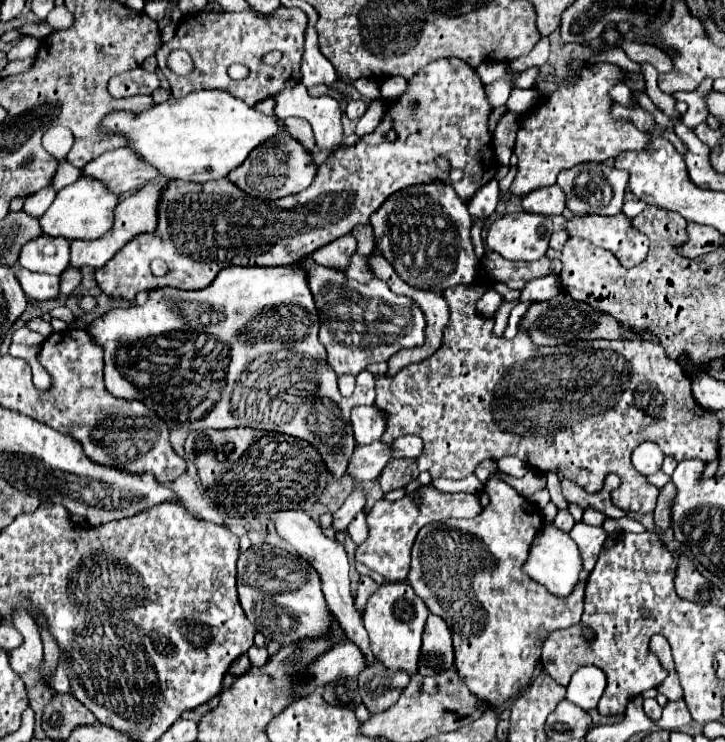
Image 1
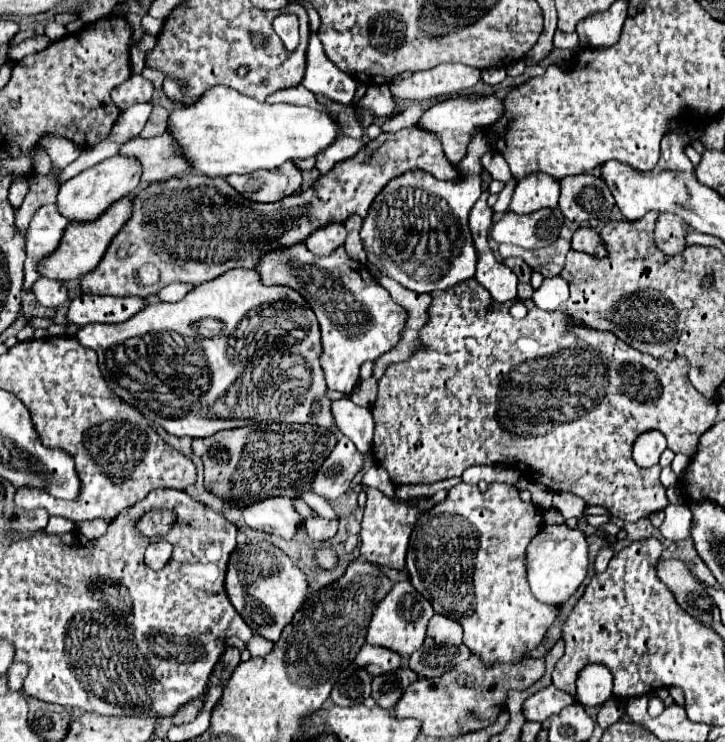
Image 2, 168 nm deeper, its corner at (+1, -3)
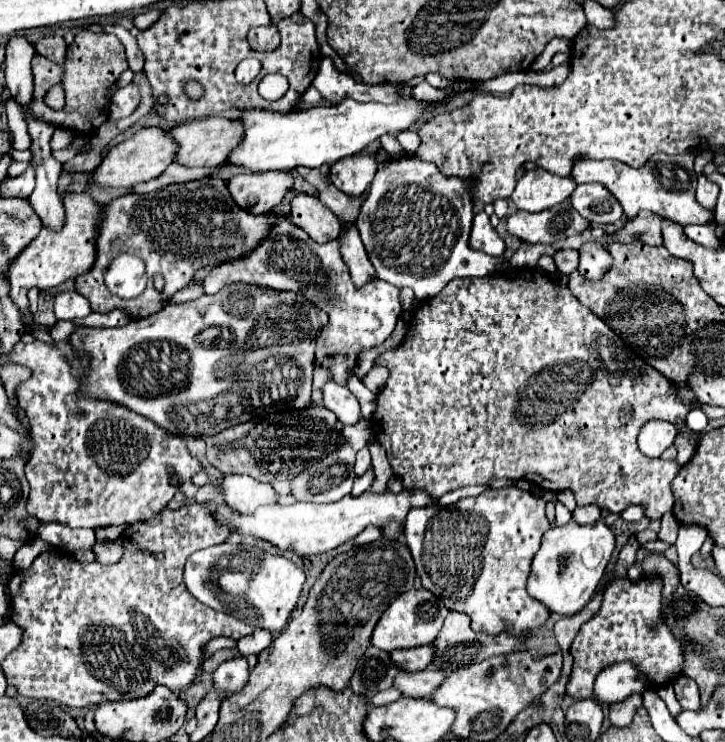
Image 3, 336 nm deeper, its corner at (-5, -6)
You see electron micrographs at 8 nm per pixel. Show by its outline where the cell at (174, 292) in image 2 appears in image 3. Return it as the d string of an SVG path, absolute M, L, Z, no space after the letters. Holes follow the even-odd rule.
M280 221L272 233L262 241L260 249L246 257L244 261L216 265L202 283L206 295L220 291L232 283L262 285L276 291L302 293L310 303L328 313L330 323L322 329L316 341L316 371L314 387L322 389L326 381L346 385L350 373L354 371L360 353L382 345L394 331L398 317L402 313L400 289L388 285L386 281L374 279L362 287L356 287L346 263L340 255L340 241L330 241L328 245L316 245L312 239L300 231L292 221Z

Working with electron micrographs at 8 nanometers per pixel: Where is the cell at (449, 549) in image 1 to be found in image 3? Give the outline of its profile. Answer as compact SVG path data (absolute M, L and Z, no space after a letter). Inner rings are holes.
M508 487L486 491L478 497L466 497L446 507L428 505L410 509L404 523L404 537L416 563L416 573L422 579L422 587L442 599L450 611L468 613L476 633L510 633L512 637L520 637L522 633L542 629L550 617L550 609L528 595L526 581L542 533L550 527L550 521L544 515L544 505L544 499L534 499L524 489Z

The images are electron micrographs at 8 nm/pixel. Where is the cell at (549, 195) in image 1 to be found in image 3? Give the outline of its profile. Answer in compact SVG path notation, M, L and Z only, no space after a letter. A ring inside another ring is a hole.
M534 169L522 175L510 199L516 209L536 213L550 209L560 201L566 201L574 189L576 183L572 177L560 177L544 169Z

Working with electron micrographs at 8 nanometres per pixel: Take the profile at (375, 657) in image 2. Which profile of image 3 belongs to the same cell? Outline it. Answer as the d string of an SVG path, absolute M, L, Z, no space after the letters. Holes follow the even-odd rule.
M432 645L420 649L396 649L390 651L390 659L400 671L422 671L432 661Z

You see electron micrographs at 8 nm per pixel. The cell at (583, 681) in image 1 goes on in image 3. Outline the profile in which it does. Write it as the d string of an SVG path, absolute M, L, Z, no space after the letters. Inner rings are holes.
M614 663L604 667L594 683L594 697L600 703L618 703L632 693L646 691L646 681L642 681L636 669L628 663Z

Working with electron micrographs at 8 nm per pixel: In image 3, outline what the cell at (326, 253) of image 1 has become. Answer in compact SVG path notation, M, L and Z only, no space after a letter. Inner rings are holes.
M304 193L292 197L290 221L296 223L300 229L304 229L310 235L310 239L320 245L338 239L342 231L338 217L316 197Z

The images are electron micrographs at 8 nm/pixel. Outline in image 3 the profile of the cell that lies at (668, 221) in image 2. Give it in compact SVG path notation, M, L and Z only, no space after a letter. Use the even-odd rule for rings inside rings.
M640 211L632 221L628 219L626 225L608 237L608 241L604 243L604 247L608 247L610 243L628 243L634 239L640 239L644 243L648 243L650 247L660 247L662 245L662 221L664 217L652 213L652 211Z

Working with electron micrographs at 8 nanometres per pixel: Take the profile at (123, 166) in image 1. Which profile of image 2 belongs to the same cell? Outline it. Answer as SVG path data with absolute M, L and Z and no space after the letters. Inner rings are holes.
M168 130L154 138L132 138L120 152L126 156L136 156L142 162L144 184L164 182L190 170L190 162L178 154L178 146L174 146L174 138L170 138Z

